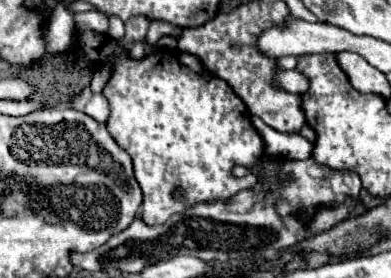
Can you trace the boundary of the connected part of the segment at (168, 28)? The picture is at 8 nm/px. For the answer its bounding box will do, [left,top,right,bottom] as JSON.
[147,20,181,44]

